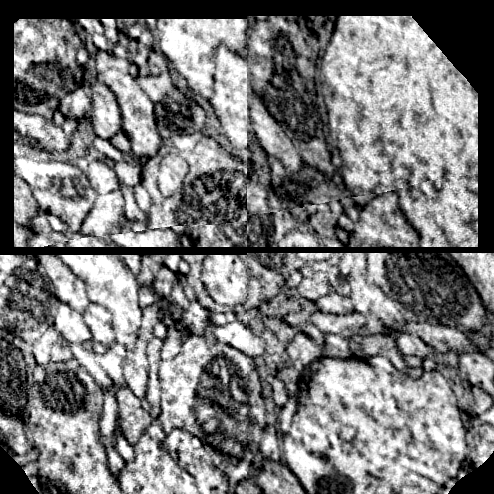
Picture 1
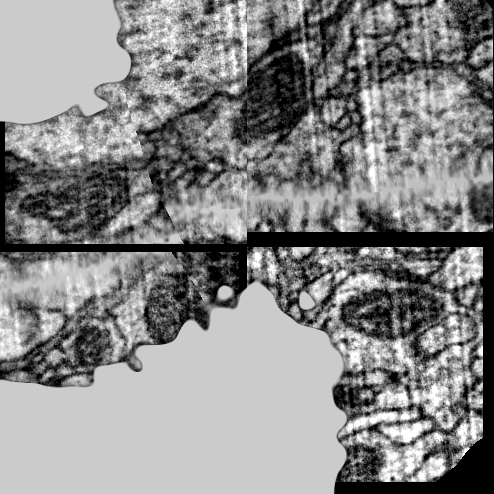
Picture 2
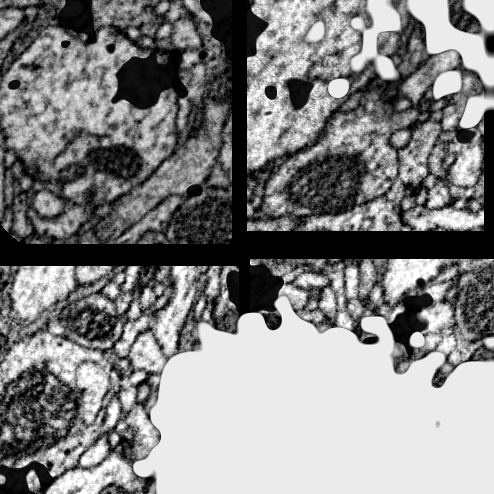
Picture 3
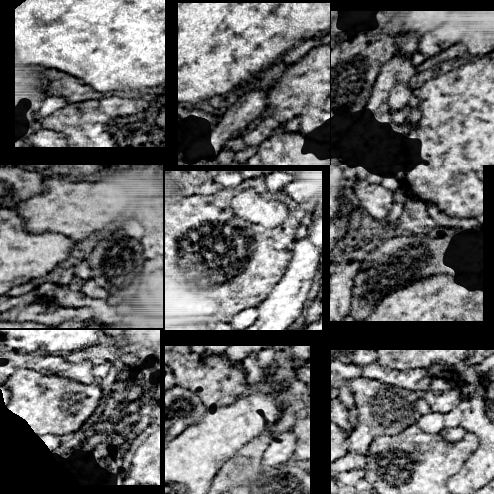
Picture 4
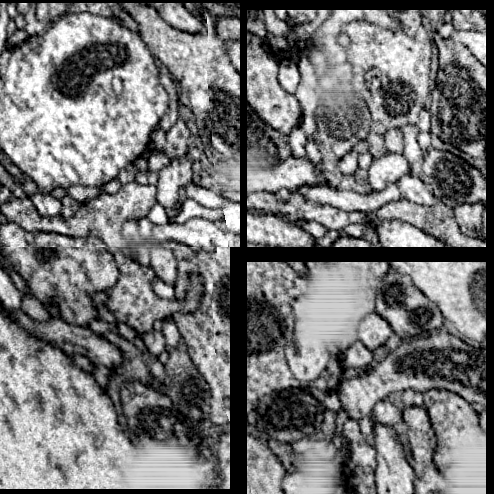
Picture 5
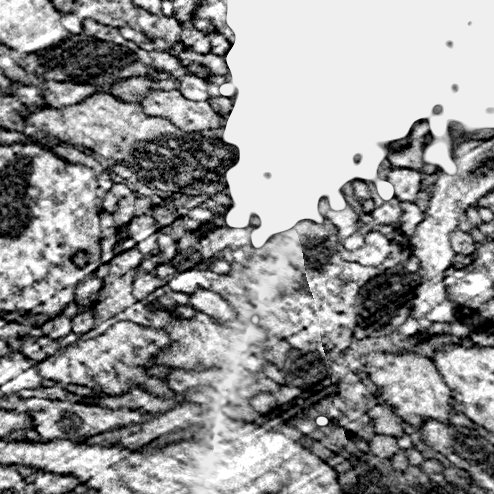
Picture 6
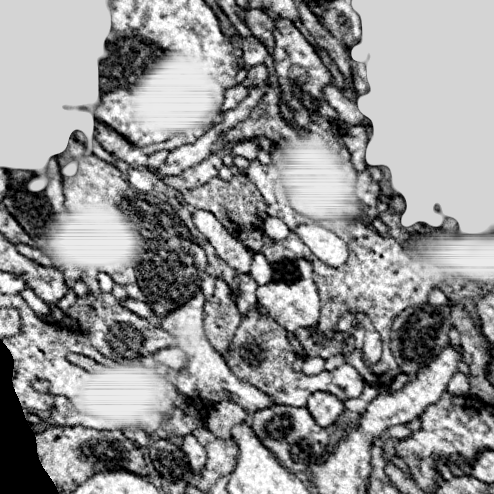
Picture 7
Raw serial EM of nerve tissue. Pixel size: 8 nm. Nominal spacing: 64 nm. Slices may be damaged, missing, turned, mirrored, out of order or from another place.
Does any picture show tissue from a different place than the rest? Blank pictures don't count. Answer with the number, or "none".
none

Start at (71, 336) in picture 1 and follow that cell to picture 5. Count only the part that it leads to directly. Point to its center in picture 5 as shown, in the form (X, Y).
(389, 170)

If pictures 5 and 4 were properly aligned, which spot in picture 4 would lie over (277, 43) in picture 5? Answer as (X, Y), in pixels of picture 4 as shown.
(476, 365)

